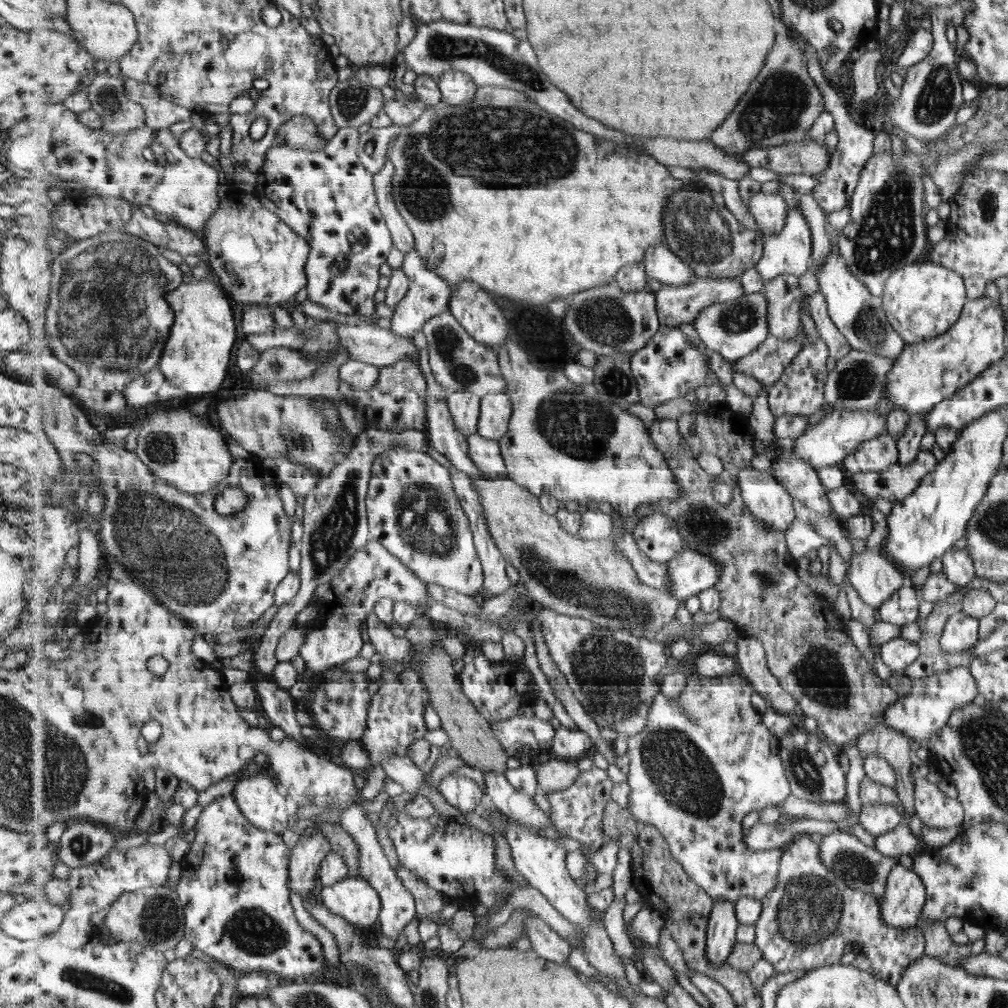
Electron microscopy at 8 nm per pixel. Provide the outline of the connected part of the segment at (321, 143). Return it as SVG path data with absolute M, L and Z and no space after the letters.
M313 118L286 123L278 135L274 145L289 145L292 149L321 151L330 141L318 134L317 123Z

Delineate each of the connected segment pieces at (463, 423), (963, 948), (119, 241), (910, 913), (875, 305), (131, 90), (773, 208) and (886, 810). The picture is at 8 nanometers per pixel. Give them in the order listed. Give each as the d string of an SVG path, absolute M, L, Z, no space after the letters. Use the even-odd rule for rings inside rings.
M454 392L449 393L447 403L456 427L468 437L477 434L482 397L471 392Z
M921 920L920 928L924 935L924 954L936 958L947 966L957 967L960 958L973 956L984 950L984 937L957 945L949 940L945 927L935 920L934 922Z
M109 231L70 243L69 250L55 255L52 268L51 304L45 326L43 322L35 322L31 328L34 343L48 346L61 362L75 370L80 384L90 389L123 392L135 377L159 368L177 320L177 312L169 305L168 297L183 285L184 275L177 264L163 256L159 246L134 234Z
M897 864L888 874L887 885L881 900L880 913L889 926L898 926L902 929L917 926L924 902L927 900L925 883L920 882L919 875L911 868Z
M840 253L830 254L819 271L820 292L826 297L828 312L838 330L847 338L852 349L877 353L895 359L904 350L904 340L896 335L881 310L881 299L871 295L868 284L849 271L849 264Z
M125 79L124 85L130 99L143 107L148 127L168 129L177 122L191 118L193 112L188 106L181 106L167 100L162 96L157 85L135 79Z
M759 193L754 196L749 202L749 207L762 228L762 234L765 237L777 236L784 228L787 222L787 217L790 211L786 198L779 194L763 194Z
M865 805L860 812L859 824L874 837L896 829L901 822L901 811L893 805Z

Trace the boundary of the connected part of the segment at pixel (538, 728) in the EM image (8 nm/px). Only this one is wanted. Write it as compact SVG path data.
M523 713L491 725L505 753L518 759L521 765L536 768L555 758L553 746L557 729L551 722Z

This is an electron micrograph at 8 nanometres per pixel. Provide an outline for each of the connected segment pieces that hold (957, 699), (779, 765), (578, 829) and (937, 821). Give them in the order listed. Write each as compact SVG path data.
M967 665L951 667L949 670L933 673L920 679L911 679L910 688L904 697L897 698L884 710L881 721L889 728L905 735L909 742L926 742L930 736L943 728L955 709L964 706L966 702L971 702L977 693Z
M741 673L719 677L691 675L687 688L677 698L659 693L651 705L646 729L628 738L626 754L630 759L628 784L631 787L628 810L635 819L662 832L672 855L715 901L723 898L736 903L743 897L751 897L764 902L779 884L783 850L749 848L741 827L749 812L777 806L792 796L780 754L781 738L769 730L763 723L763 714L753 708L751 696L755 691Z
M591 768L589 772L583 772L577 782L561 792L555 794L548 794L547 799L551 804L551 819L555 823L557 831L564 833L583 845L589 845L594 851L603 848L605 822L603 816L613 799L613 780L609 778L607 770L603 768Z
M917 777L913 783L915 814L922 826L929 828L956 828L964 820L964 810L955 798L947 798L936 784Z

